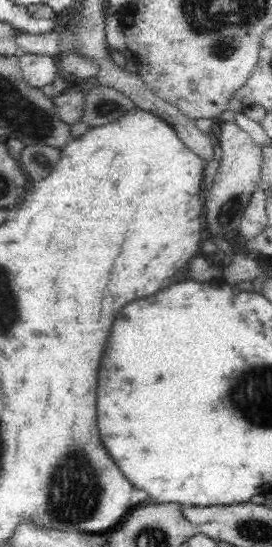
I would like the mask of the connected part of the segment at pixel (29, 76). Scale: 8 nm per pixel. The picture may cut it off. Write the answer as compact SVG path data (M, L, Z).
M19 53L24 81L34 89L50 85L59 75L56 65L50 56L28 55Z

